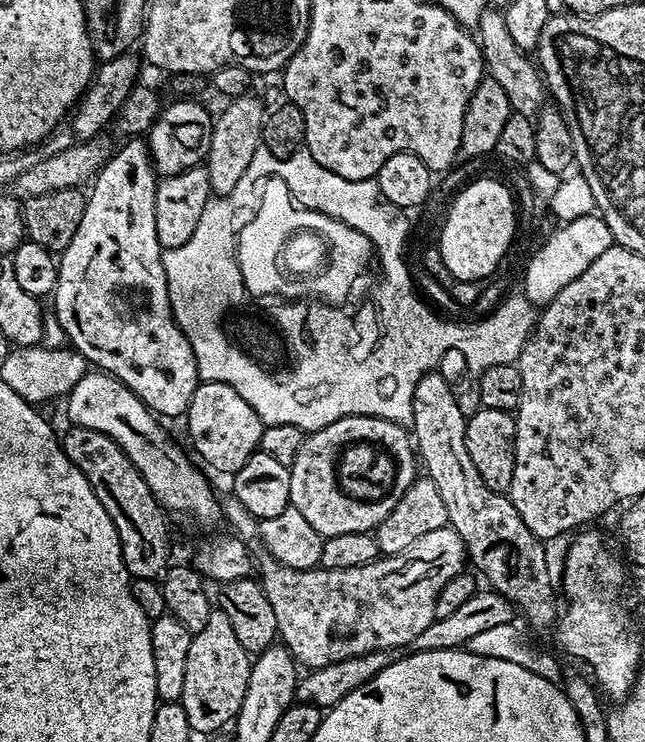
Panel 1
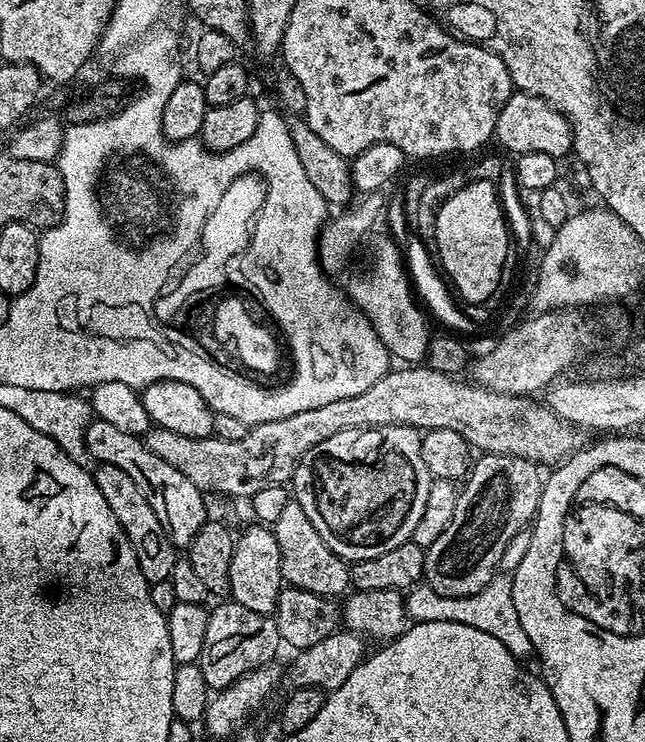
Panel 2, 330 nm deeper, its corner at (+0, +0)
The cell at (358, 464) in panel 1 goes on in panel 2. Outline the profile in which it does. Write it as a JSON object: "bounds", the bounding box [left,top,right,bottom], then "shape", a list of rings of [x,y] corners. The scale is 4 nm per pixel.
{"bounds":[291,424,434,562],"shape":[[[408,424],[351,428],[318,442],[296,463],[291,491],[334,554],[355,562],[411,541],[434,479],[422,462],[420,437]]]}

